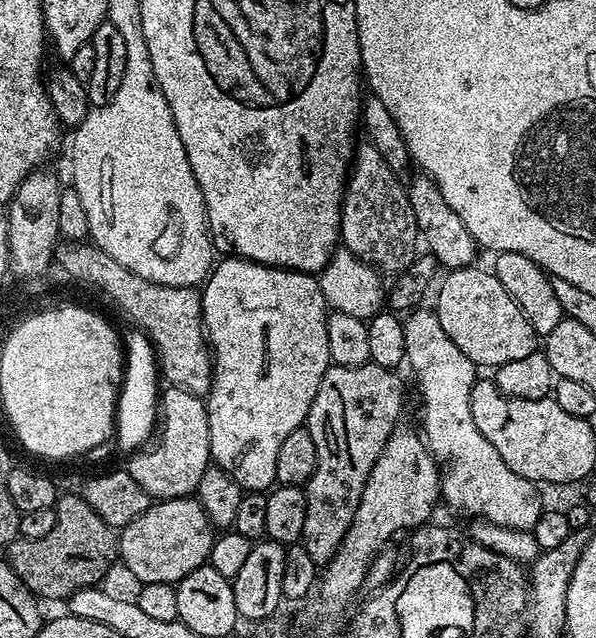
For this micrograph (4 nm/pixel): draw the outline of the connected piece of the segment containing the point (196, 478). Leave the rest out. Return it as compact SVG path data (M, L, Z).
M167 386L160 395L160 433L158 444L139 449L129 456L124 463L125 471L130 474L132 481L150 495L151 500L184 499L193 496L200 485L200 477L204 477L204 469L211 466L210 438L208 437L208 413L206 399L200 395L193 395L179 387Z

